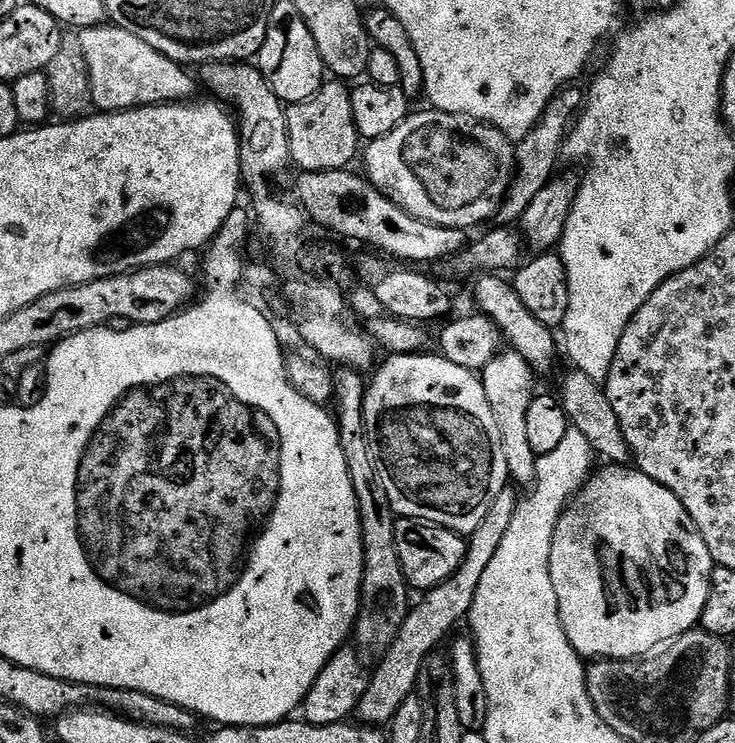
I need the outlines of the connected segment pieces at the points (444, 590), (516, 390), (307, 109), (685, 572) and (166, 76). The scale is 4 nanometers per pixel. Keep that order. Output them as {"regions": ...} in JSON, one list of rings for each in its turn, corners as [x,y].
{"regions":[[[[509,486],[490,502],[490,510],[486,510],[486,518],[478,522],[478,526],[467,537],[468,552],[464,555],[462,566],[446,582],[427,589],[420,601],[413,603],[408,609],[406,622],[402,622],[402,630],[398,630],[398,638],[390,646],[385,656],[380,657],[371,673],[366,690],[362,694],[360,704],[354,713],[359,723],[369,726],[386,726],[398,714],[398,706],[406,702],[418,688],[420,671],[428,656],[437,651],[436,648],[444,639],[447,641],[453,635],[459,624],[467,621],[469,612],[474,606],[474,594],[478,594],[478,582],[482,582],[482,574],[486,574],[486,566],[494,558],[502,537],[510,526],[510,518],[514,518],[514,510],[518,503],[517,489]]],[[[500,350],[482,369],[482,379],[486,398],[494,410],[494,422],[498,422],[498,434],[502,434],[502,454],[506,454],[511,483],[516,486],[531,485],[536,474],[536,455],[534,450],[530,450],[530,442],[526,439],[526,410],[530,410],[530,402],[537,391],[537,377],[517,352]]],[[[332,78],[325,82],[318,91],[306,102],[287,105],[284,109],[286,114],[286,130],[290,138],[290,160],[293,165],[300,167],[301,173],[305,172],[338,172],[349,167],[352,159],[357,159],[362,148],[362,141],[358,130],[354,126],[354,110],[350,106],[352,94],[347,83]]],[[[604,466],[588,477],[584,487],[572,497],[567,508],[560,516],[558,526],[554,530],[552,549],[550,550],[550,578],[554,582],[554,594],[558,594],[558,610],[560,621],[564,623],[566,638],[574,646],[574,650],[582,658],[599,658],[601,660],[634,660],[655,653],[661,646],[681,636],[684,632],[693,631],[699,625],[700,615],[708,601],[708,593],[712,591],[712,573],[714,561],[698,526],[686,514],[682,502],[666,486],[654,482],[632,466]]],[[[105,22],[97,28],[81,28],[78,35],[90,74],[91,103],[97,104],[100,112],[125,112],[127,108],[146,104],[184,102],[196,88],[187,67],[166,58],[154,50],[154,46],[146,46],[142,38],[130,34],[125,28]]]]}

